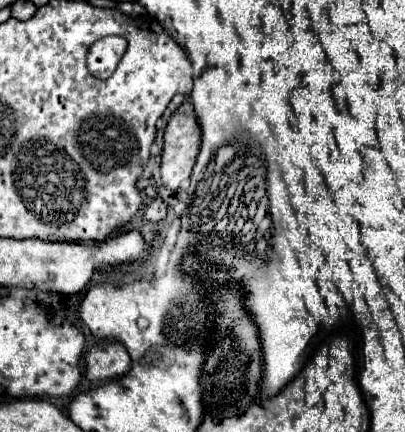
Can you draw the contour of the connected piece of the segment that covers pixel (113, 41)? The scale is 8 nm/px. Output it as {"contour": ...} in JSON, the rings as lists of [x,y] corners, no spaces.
{"contour":[[[105,36],[87,52],[87,68],[97,78],[109,78],[125,54],[127,40],[123,36]]]}

